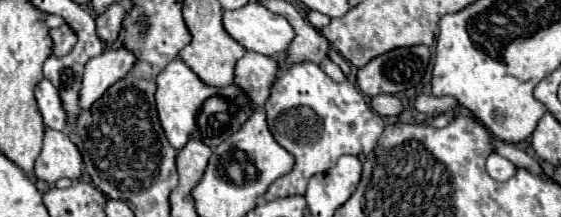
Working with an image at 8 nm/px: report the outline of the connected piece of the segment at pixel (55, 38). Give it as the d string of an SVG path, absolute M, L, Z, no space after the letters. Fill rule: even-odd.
M67 23L57 27L57 29L51 29L49 37L53 41L53 47L51 47L53 55L67 55L73 49L73 45L77 43L75 31L71 31L71 27Z

